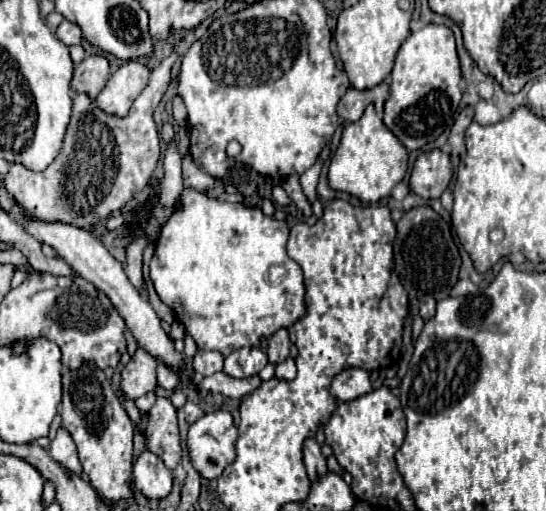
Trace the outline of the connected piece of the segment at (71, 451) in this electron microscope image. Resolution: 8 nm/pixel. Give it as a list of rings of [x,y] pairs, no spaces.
[[[61,429],[57,431],[57,437],[51,441],[49,453],[63,467],[67,467],[69,471],[81,475],[81,463],[77,459],[77,449],[75,449],[75,443],[73,443],[73,439],[67,431],[61,431]]]

